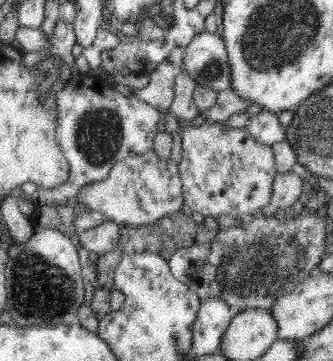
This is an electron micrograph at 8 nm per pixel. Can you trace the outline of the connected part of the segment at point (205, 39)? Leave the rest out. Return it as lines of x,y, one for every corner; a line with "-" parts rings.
200,32
184,48
183,67
196,85
221,92
230,88
229,65
221,36

